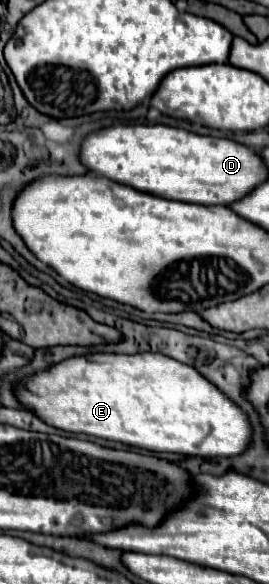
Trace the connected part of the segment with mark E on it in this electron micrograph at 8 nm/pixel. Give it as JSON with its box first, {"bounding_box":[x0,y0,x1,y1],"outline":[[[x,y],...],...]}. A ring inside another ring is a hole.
{"bounding_box":[19,353,251,457],"outline":[[[91,353],[71,357],[19,387],[19,399],[45,423],[147,451],[237,457],[251,445],[249,415],[217,385],[165,355]]]}

